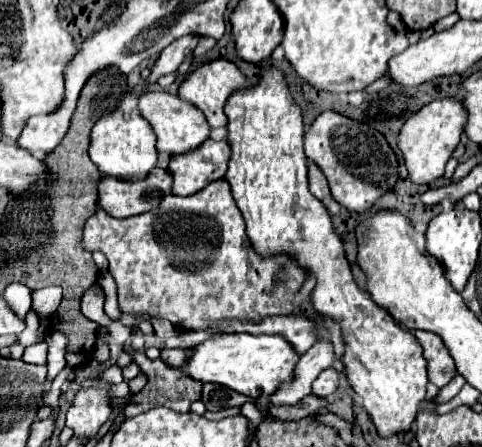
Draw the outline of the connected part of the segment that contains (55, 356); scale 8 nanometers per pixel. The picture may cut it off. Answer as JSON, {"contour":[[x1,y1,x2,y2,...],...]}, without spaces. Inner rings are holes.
{"contour":[[50,332,48,334,48,380,44,384,44,394,50,392,52,380,56,378,56,374,66,366,64,354,66,354,66,336,62,332]]}

